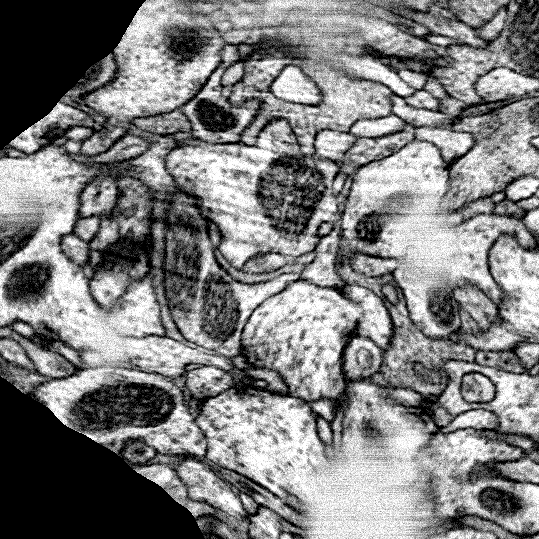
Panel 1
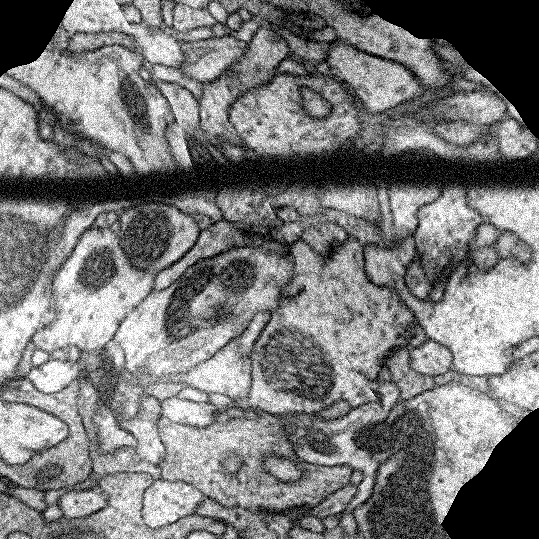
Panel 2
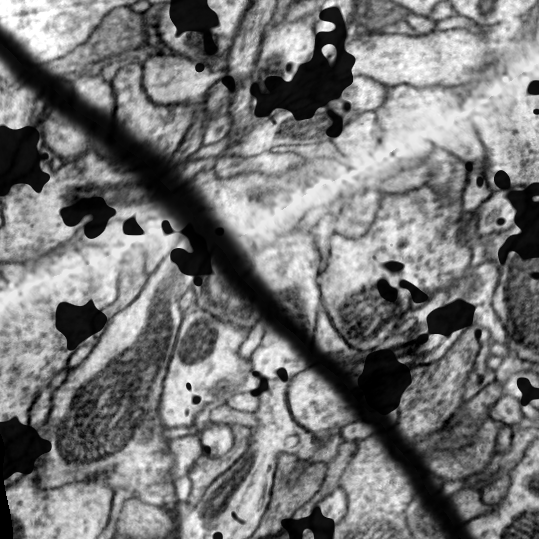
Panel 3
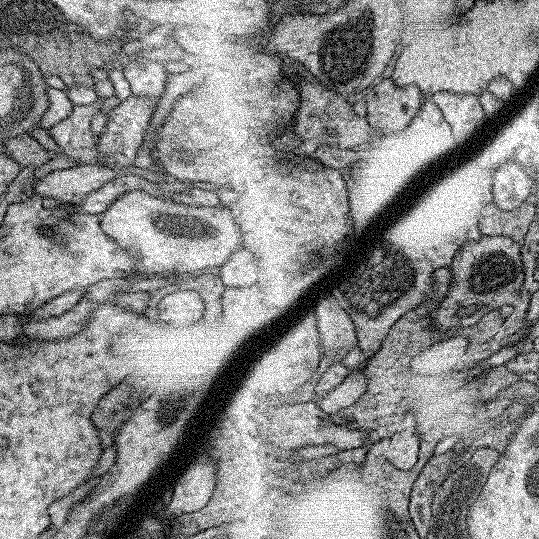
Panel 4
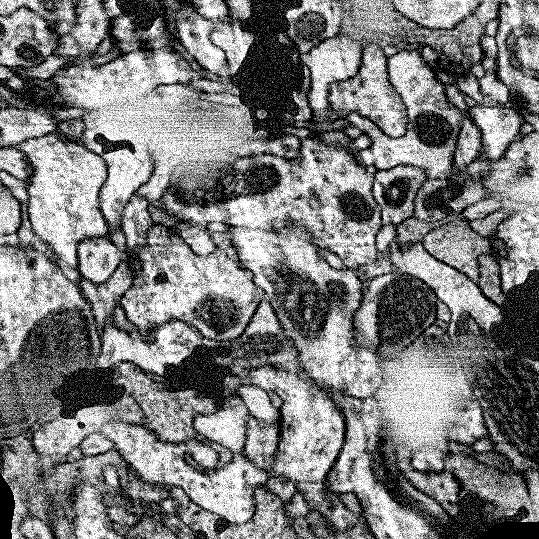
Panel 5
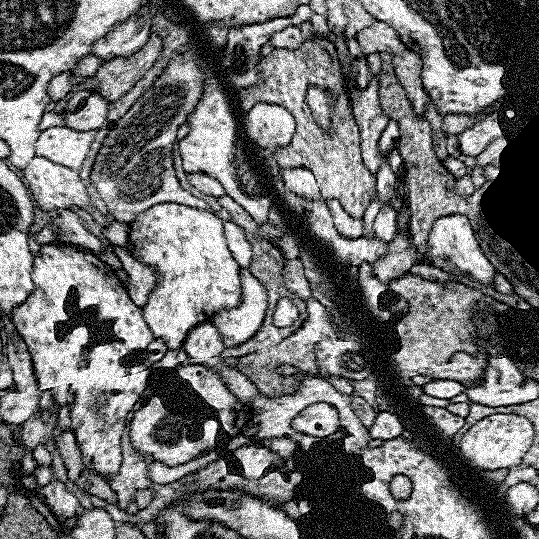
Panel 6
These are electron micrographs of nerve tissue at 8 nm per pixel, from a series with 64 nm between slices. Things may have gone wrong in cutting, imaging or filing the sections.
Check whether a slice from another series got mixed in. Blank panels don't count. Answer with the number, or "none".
none

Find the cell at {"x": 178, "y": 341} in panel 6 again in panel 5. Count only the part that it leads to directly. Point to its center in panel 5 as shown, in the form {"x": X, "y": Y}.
{"x": 327, "y": 193}

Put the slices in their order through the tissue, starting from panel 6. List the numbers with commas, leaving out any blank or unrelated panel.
6, 1, 4, 2, 3, 5

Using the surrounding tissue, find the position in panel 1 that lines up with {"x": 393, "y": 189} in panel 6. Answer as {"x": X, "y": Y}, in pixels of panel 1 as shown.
{"x": 402, "y": 79}

